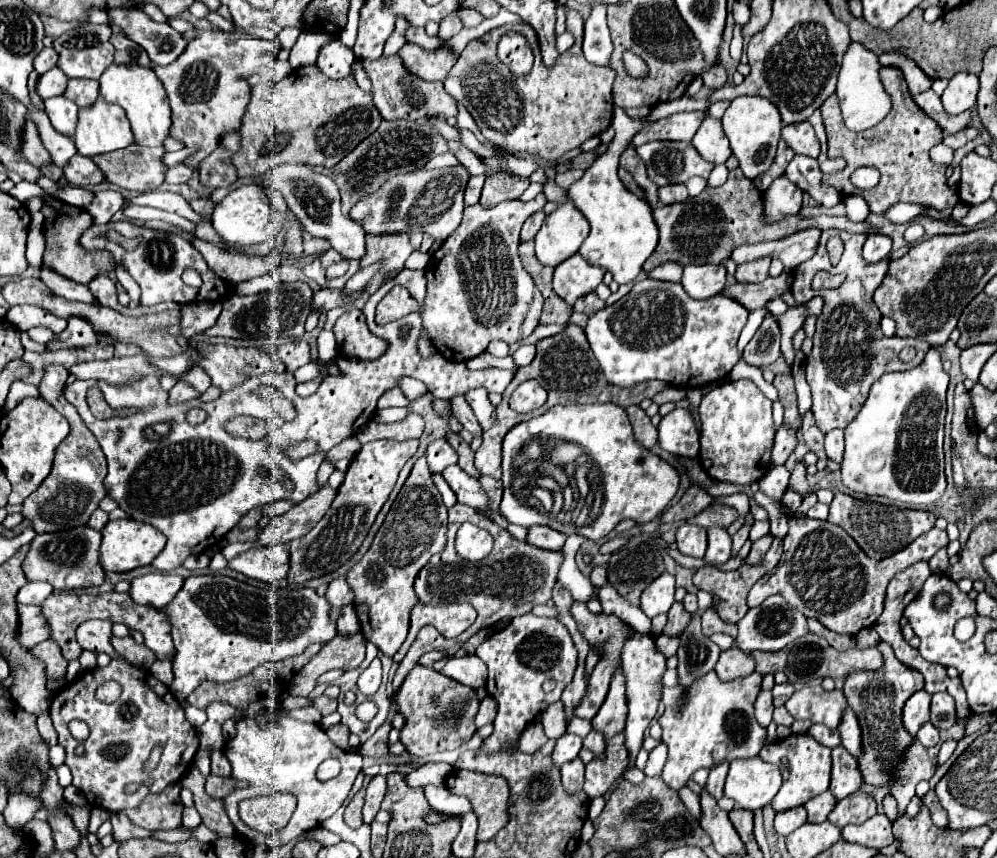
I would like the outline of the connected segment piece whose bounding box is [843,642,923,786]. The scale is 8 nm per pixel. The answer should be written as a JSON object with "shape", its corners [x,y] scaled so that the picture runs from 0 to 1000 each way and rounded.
{"shape":[[[888,748],[882,751],[882,760],[888,767],[886,779],[882,781],[864,781],[852,786],[846,809],[850,811],[852,825],[858,830],[864,851],[866,851],[866,881],[862,886],[862,895],[866,902],[866,909],[872,914],[886,914],[892,911],[892,895],[900,888],[906,872],[914,867],[914,855],[904,844],[904,825],[910,818],[914,809],[920,804],[926,804],[926,788],[920,781],[914,781],[912,776],[906,776],[898,762],[894,762],[894,753]]]}

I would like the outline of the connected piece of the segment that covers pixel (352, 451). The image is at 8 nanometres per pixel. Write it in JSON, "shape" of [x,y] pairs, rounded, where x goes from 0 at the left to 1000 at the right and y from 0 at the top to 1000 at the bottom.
{"shape":[[[352,508],[352,510],[340,515],[340,520],[332,522],[326,534],[330,534],[332,538],[338,538],[340,534],[354,534],[354,531],[360,527],[360,522],[362,522],[362,517],[358,515],[356,508]]]}

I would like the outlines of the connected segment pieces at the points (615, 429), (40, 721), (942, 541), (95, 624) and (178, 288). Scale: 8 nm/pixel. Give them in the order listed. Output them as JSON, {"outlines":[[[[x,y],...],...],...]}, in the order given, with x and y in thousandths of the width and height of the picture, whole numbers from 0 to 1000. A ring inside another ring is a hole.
{"outlines":[[[[573,471],[555,473],[547,483],[533,487],[529,492],[517,494],[505,510],[505,541],[513,541],[513,534],[525,522],[531,510],[557,510],[575,515],[587,522],[593,536],[601,543],[605,552],[605,587],[603,599],[583,613],[579,622],[591,629],[607,627],[623,606],[637,606],[639,611],[649,611],[665,599],[669,587],[681,571],[681,550],[677,543],[649,524],[637,513],[633,492],[627,476],[617,471]]],[[[39,832],[39,834],[37,834],[37,846],[39,846],[39,853],[41,853],[43,862],[45,862],[49,869],[55,869],[55,867],[57,867],[57,855],[55,855],[55,848],[53,848],[53,844],[51,844],[49,832]]],[[[791,601],[791,620],[785,627],[785,650],[771,674],[765,671],[757,678],[749,704],[761,706],[769,695],[783,692],[803,716],[819,720],[831,734],[860,739],[864,732],[876,730],[886,713],[886,697],[890,695],[894,674],[922,653],[932,653],[942,639],[950,636],[950,632],[948,618],[934,615],[904,643],[878,653],[872,650],[846,615],[809,601]]],[[[87,723],[77,732],[77,746],[85,758],[91,758],[95,762],[109,762],[111,767],[119,767],[117,758],[111,751],[111,730],[113,725],[107,723]]],[[[107,259],[103,263],[93,261],[87,273],[81,275],[81,284],[87,291],[109,291],[115,301],[115,305],[123,308],[127,312],[127,317],[133,322],[133,326],[139,331],[141,336],[141,352],[145,357],[153,357],[159,352],[180,352],[180,354],[188,354],[188,352],[202,352],[202,350],[224,350],[224,345],[228,345],[228,333],[218,329],[218,319],[206,308],[202,294],[188,280],[184,280],[180,273],[168,273],[168,270],[159,270],[159,268],[149,268],[149,266],[141,266],[135,263],[131,259]],[[115,268],[119,270],[123,277],[127,280],[135,280],[133,291],[125,291],[121,284],[111,282],[107,277],[107,270]],[[186,312],[196,312],[202,324],[204,324],[204,333],[202,336],[192,336],[182,326],[182,317]]]]}

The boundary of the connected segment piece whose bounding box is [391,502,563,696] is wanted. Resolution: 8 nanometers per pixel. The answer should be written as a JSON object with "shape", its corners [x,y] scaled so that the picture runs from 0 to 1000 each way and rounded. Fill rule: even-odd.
{"shape":[[[460,585],[456,590],[452,590],[450,592],[448,636],[444,639],[444,643],[436,646],[422,662],[422,667],[416,674],[416,690],[418,690],[420,699],[424,704],[430,704],[430,706],[440,706],[444,702],[470,702],[478,711],[478,723],[462,741],[450,744],[450,746],[444,744],[434,730],[422,732],[422,737],[418,739],[416,748],[412,751],[408,765],[402,769],[402,774],[396,783],[396,790],[392,795],[394,811],[396,811],[396,804],[404,797],[404,790],[412,783],[412,779],[418,774],[418,769],[426,760],[442,758],[448,765],[454,765],[478,734],[488,732],[488,730],[496,727],[503,720],[515,720],[515,718],[529,716],[539,704],[549,704],[549,699],[553,697],[553,688],[559,678],[559,667],[561,667],[563,657],[565,657],[565,646],[563,643],[551,643],[551,641],[537,639],[529,632],[523,632],[523,629],[515,627],[503,613],[496,613],[496,608],[492,608],[490,604],[482,604],[470,590],[464,590]],[[464,608],[476,608],[476,613],[480,613],[480,615],[492,615],[496,639],[492,641],[490,650],[486,650],[484,655],[468,655],[468,653],[462,653],[458,648],[458,643],[454,639],[454,629],[456,629],[456,620],[460,618],[460,613]],[[492,690],[505,690],[505,692],[492,692]],[[509,697],[511,697],[511,702],[509,702]]]}

